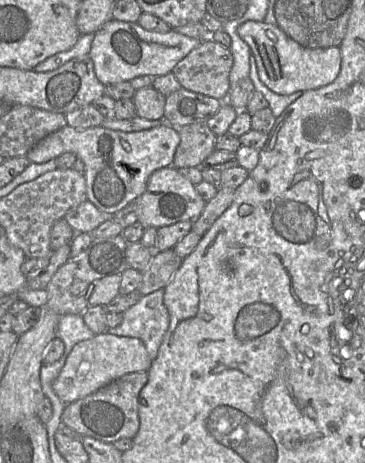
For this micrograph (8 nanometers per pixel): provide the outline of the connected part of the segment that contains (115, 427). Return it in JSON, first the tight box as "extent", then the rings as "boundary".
{"extent":[61,371,148,443],"boundary":[[[148,371],[125,374],[85,398],[67,404],[61,421],[81,436],[114,443],[121,438],[133,439],[140,426],[139,393],[148,381]]]}

